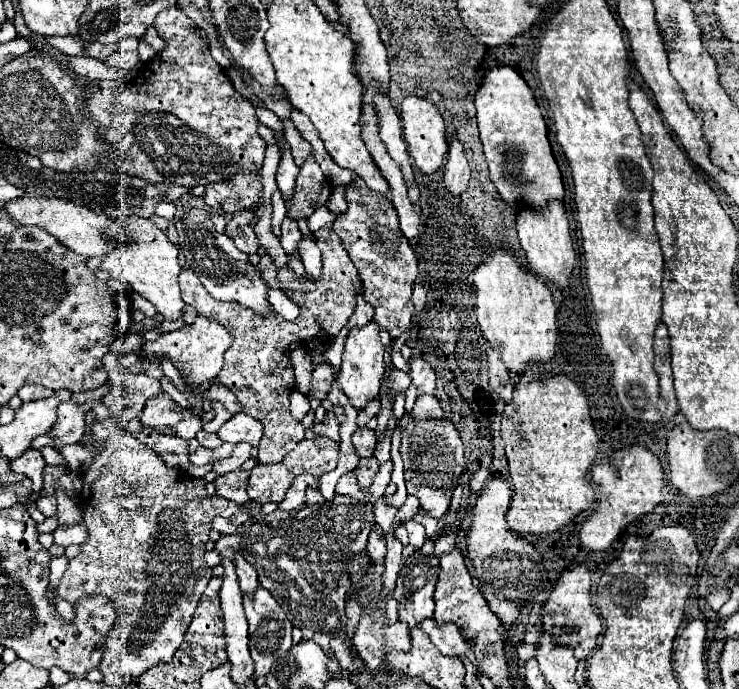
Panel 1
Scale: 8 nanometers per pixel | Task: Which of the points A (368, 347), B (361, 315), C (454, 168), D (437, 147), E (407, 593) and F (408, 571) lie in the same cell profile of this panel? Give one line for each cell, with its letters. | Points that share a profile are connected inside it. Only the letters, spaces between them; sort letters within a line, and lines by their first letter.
A
B
C
D
E F

